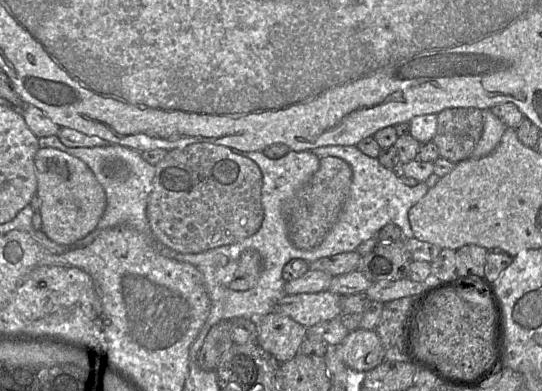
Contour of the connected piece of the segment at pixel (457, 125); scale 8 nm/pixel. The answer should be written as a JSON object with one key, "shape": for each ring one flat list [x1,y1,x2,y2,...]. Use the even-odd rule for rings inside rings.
{"shape":[[474,107,448,108,437,114,437,130,432,141,438,147,440,157,453,163,468,159,483,132,483,111]]}

